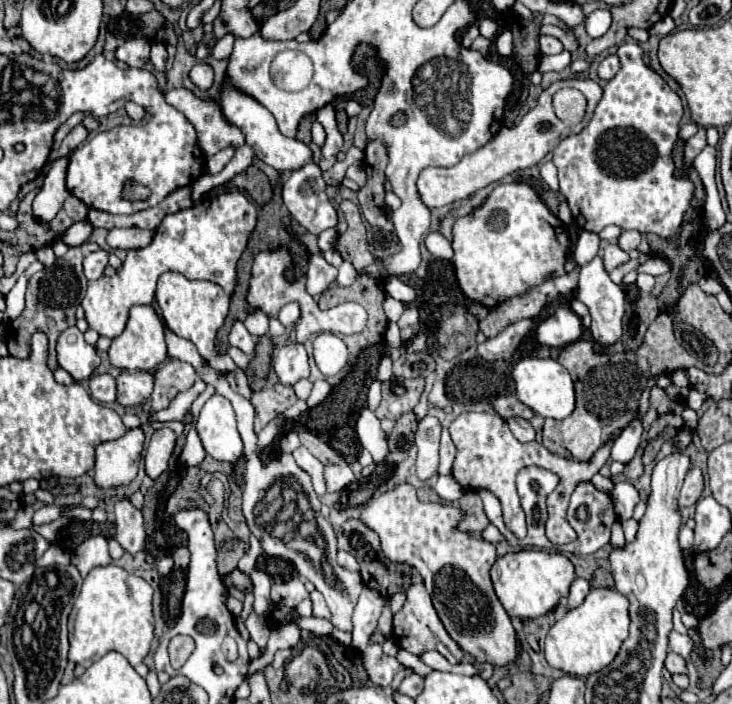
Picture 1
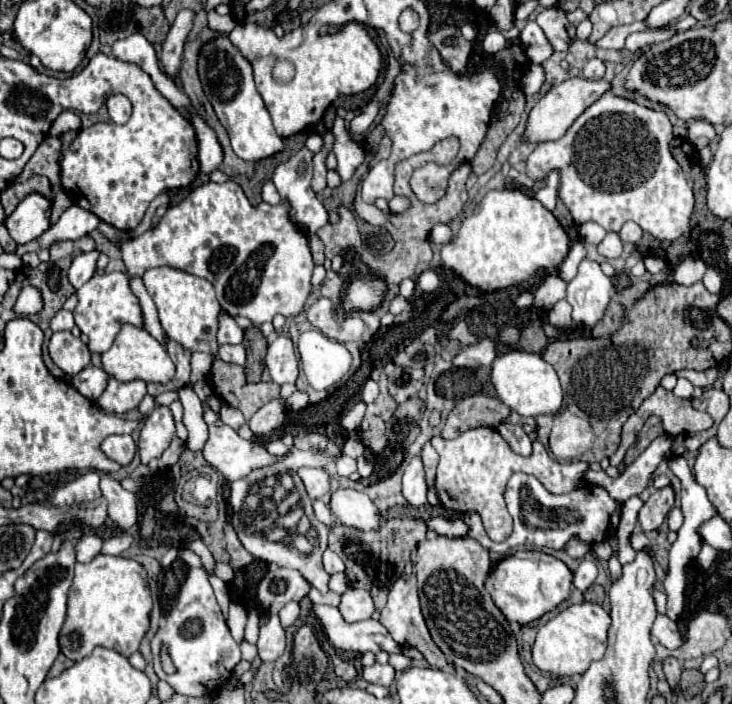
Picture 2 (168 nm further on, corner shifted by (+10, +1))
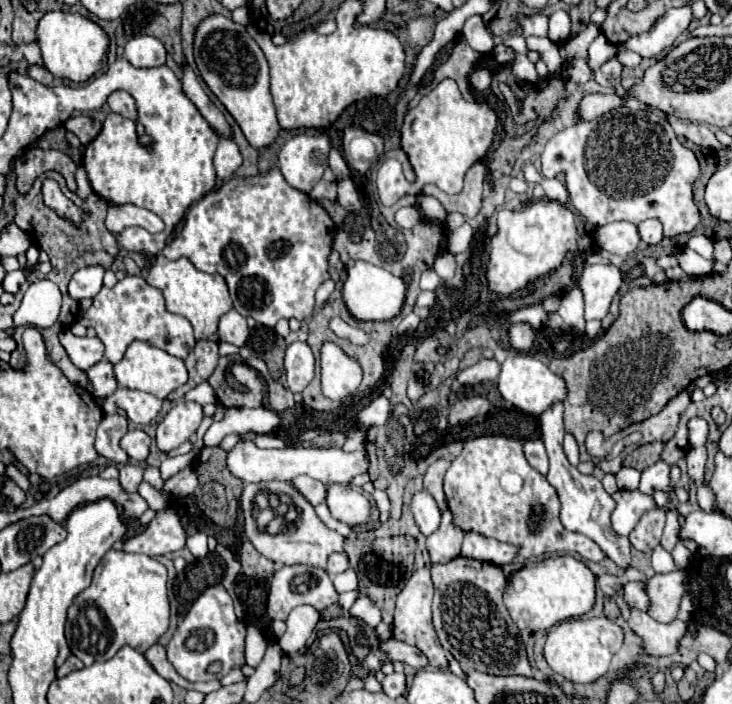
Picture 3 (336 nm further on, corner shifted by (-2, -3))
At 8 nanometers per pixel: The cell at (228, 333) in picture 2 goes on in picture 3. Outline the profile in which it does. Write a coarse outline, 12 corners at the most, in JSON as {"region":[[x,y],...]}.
{"region":[[230,309],[218,323],[220,341],[242,347],[246,319]]}

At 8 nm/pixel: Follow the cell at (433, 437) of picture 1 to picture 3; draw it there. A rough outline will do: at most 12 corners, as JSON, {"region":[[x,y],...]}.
{"region":[[426,491],[412,499],[414,521],[428,537],[440,525],[438,505]]}

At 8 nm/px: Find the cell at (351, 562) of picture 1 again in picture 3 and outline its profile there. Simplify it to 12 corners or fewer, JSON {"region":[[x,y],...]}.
{"region":[[344,553],[328,557],[326,571],[330,575],[342,573],[348,567]]}

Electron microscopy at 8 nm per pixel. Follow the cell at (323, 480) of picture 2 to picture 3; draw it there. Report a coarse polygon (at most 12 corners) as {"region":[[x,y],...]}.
{"region":[[300,475],[292,485],[316,507],[324,503],[326,485]]}

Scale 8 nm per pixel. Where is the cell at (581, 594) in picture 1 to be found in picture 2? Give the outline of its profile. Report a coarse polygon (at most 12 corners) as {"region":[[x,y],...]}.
{"region":[[582,559],[574,587],[586,591],[598,575],[596,565]]}

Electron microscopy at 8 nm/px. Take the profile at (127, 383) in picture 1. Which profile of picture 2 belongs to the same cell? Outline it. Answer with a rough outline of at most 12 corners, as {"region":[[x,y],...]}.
{"region":[[110,379],[96,405],[106,413],[124,415],[136,409],[144,381]]}

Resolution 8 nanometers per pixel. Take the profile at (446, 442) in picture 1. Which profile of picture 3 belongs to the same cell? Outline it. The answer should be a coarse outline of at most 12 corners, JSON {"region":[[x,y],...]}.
{"region":[[438,459],[424,475],[424,491],[436,499],[442,513],[446,505],[442,479],[450,461]]}

